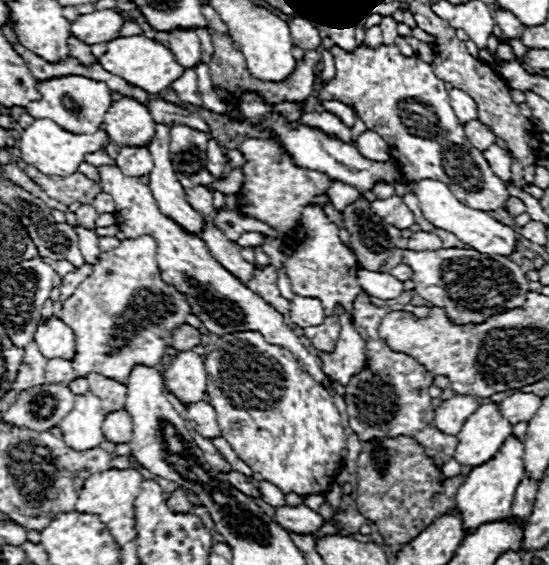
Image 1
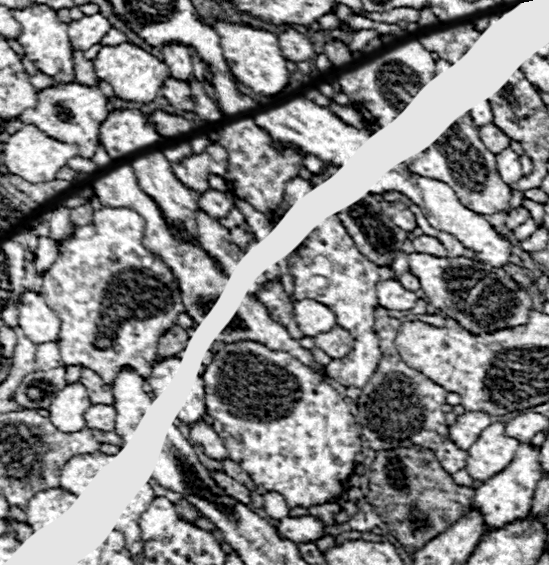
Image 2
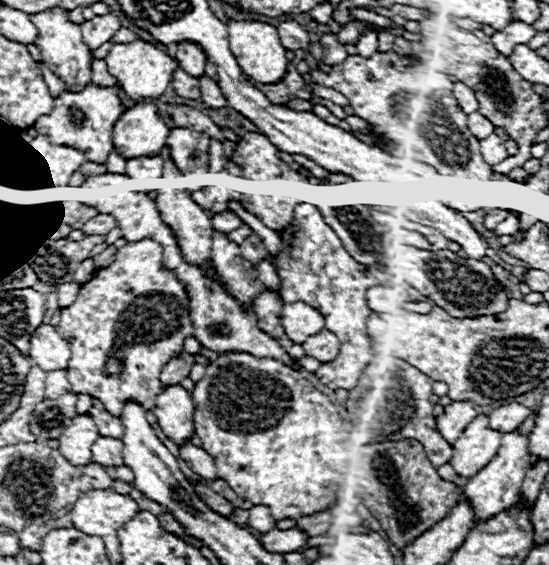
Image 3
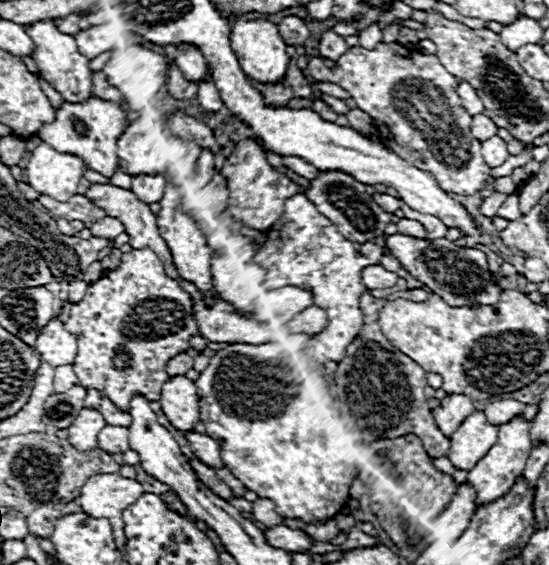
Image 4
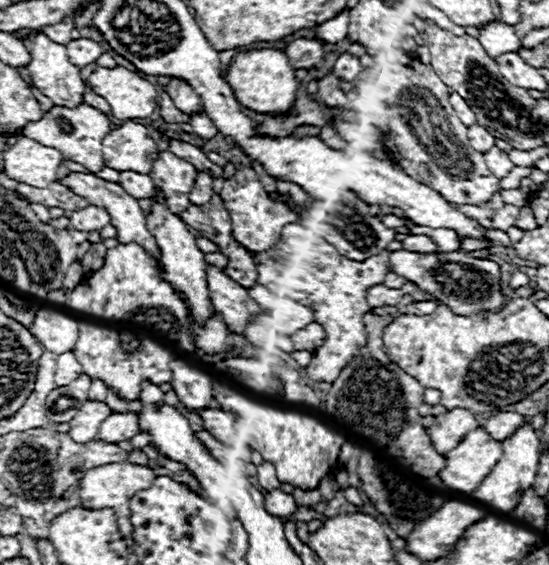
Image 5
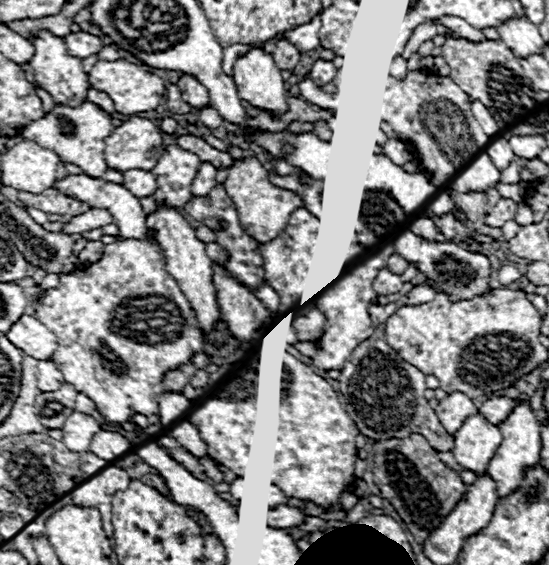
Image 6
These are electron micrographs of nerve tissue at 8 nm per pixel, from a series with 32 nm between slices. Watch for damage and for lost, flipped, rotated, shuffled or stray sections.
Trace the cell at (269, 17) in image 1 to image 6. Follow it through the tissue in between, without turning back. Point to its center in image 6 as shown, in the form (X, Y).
(258, 80)

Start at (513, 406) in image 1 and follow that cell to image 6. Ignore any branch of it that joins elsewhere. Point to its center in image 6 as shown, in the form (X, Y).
(499, 409)

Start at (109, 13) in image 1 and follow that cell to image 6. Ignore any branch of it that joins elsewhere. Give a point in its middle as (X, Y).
(83, 46)

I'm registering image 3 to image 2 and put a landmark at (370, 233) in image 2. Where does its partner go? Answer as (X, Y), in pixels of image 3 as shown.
(357, 236)

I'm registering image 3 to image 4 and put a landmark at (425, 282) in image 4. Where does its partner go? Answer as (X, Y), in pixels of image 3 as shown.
(429, 293)

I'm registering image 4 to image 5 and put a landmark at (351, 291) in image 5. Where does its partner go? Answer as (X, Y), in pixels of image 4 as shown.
(351, 272)

